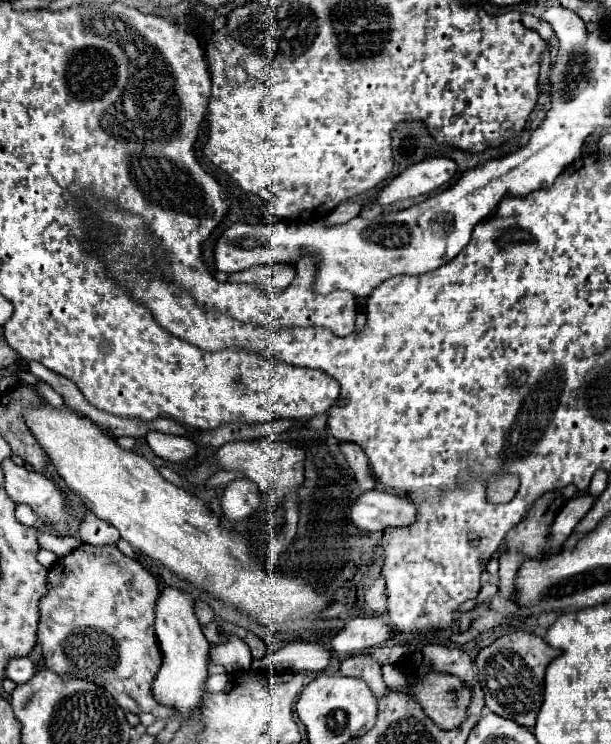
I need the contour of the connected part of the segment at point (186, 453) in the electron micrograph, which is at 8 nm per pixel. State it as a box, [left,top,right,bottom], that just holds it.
[146,432,196,462]

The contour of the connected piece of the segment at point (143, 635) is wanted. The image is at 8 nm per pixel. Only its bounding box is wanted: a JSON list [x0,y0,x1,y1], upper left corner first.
[38,544,172,718]

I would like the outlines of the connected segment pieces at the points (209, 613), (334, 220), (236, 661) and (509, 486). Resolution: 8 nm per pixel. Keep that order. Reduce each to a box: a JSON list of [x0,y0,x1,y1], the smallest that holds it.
[[194,600,214,624],[324,204,362,226],[210,636,252,674],[488,476,518,502]]

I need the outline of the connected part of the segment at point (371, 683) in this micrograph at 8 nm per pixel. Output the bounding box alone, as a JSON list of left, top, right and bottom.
[340,656,388,700]

